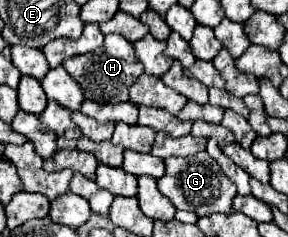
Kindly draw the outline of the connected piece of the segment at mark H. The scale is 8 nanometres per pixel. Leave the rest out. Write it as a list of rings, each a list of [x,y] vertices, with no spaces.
[[[119,34],[105,36],[105,42],[99,50],[91,54],[67,58],[63,66],[83,88],[85,100],[95,100],[99,104],[117,104],[117,102],[129,100],[129,88],[143,72],[143,64],[137,60],[133,44]]]

